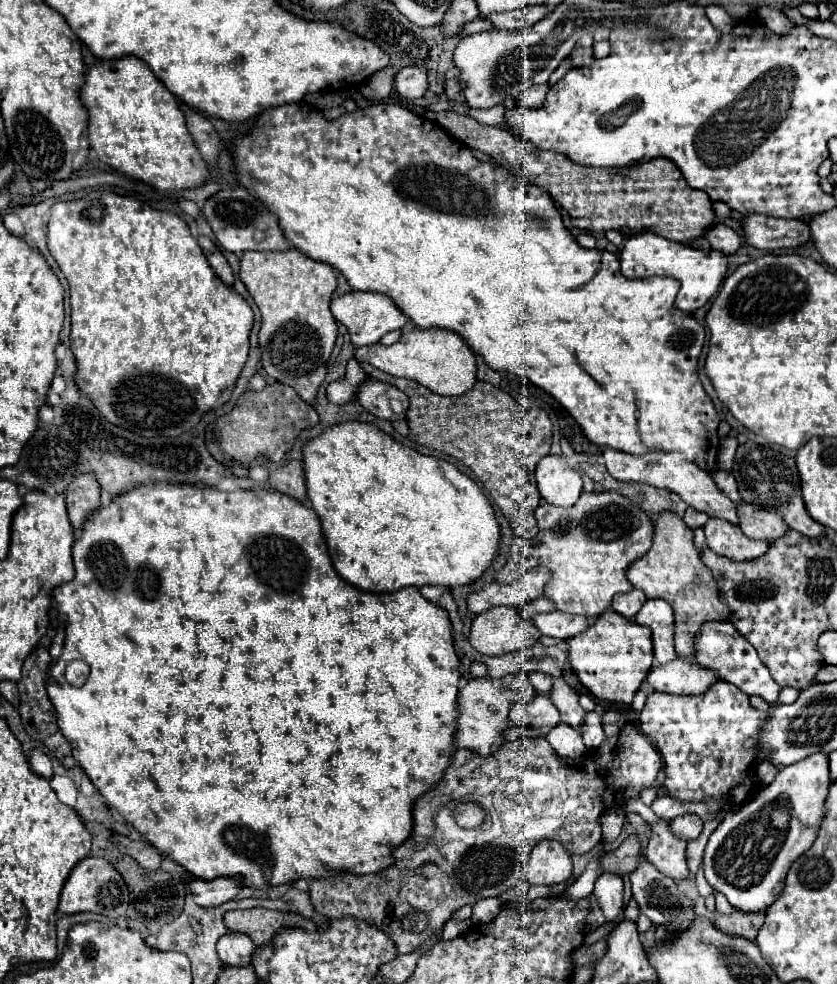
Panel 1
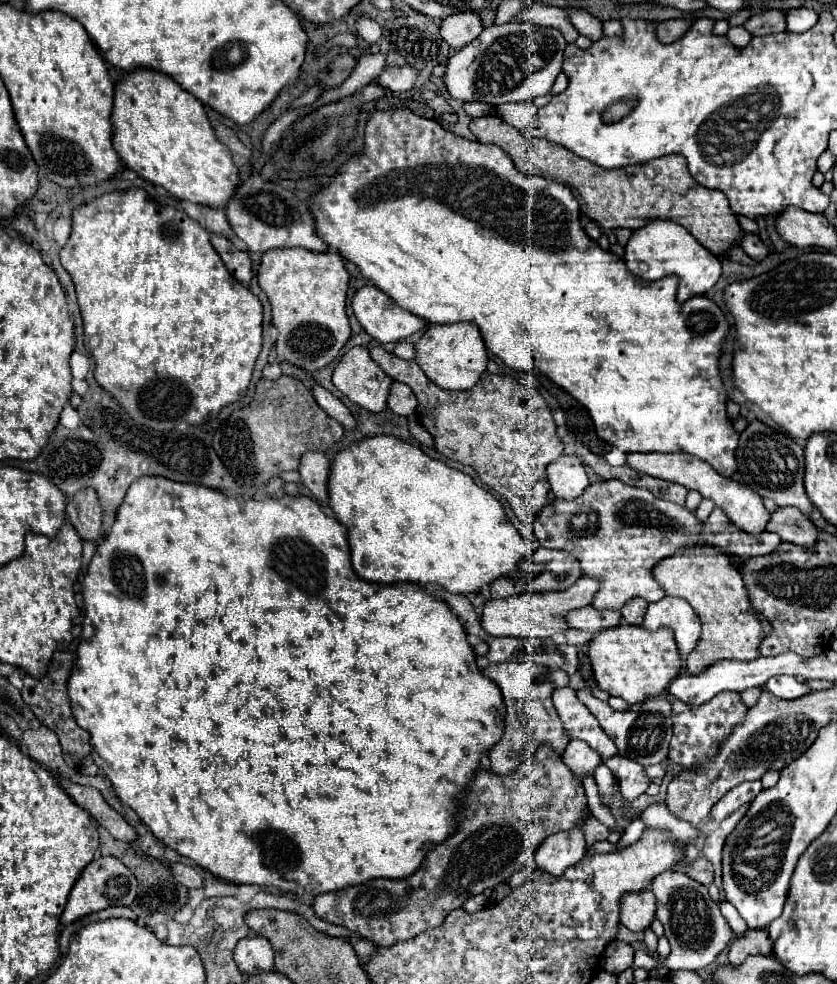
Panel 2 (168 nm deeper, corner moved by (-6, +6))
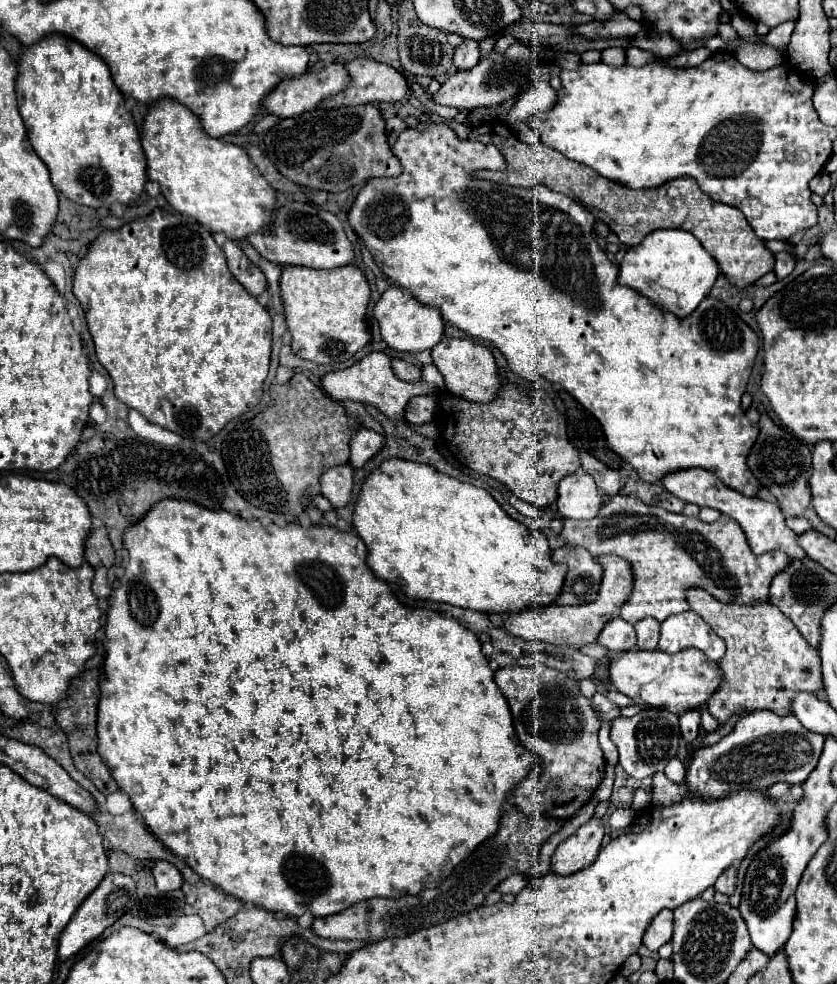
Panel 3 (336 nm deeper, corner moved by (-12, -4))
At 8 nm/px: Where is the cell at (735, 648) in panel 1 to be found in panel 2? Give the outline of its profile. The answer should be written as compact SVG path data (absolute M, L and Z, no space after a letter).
M775 676L767 682L767 690L781 700L795 700L813 692L805 682L791 676Z

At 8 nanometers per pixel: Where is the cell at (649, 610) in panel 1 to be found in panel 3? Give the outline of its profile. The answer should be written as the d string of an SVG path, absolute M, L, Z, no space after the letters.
M693 610L673 614L661 622L659 650L671 654L689 646L701 650L709 660L715 662L725 654L725 644L721 642L721 638Z

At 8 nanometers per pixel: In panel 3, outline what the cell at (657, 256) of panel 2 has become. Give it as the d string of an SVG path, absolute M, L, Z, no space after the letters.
M655 230L651 232L641 244L627 250L623 262L619 264L619 284L637 290L639 294L647 296L663 310L673 312L675 316L689 316L703 298L709 296L715 280L719 276L719 264L707 254L707 250L685 230Z

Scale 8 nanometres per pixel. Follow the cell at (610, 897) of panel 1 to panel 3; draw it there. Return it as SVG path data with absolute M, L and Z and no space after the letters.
M661 910L647 926L643 934L643 946L649 950L659 950L665 942L669 942L673 936L673 912Z

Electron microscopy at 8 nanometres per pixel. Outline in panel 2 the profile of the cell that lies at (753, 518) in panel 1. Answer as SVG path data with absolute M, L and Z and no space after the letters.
M779 508L771 514L769 532L781 536L783 542L799 544L799 546L813 546L819 538L819 528L803 516L797 508Z

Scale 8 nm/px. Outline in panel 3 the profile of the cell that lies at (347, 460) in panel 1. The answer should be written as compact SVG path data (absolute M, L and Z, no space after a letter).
M389 458L381 466L377 466L371 474L365 476L365 480L361 484L361 490L359 490L359 496L357 496L357 502L353 506L353 528L367 546L367 566L375 574L375 578L397 586L407 598L447 602L451 606L469 608L469 610L477 610L477 612L499 612L499 614L519 612L519 610L523 610L525 606L531 606L531 604L549 606L557 598L557 592L561 590L563 578L565 578L565 572L567 572L567 566L551 562L551 552L549 552L549 544L547 544L545 534L539 532L539 530L531 532L527 526L509 518L487 490L477 488L473 484L467 484L467 482L461 482L457 478L451 478L451 476L435 470L433 466L417 464L417 462L401 460L401 458Z

